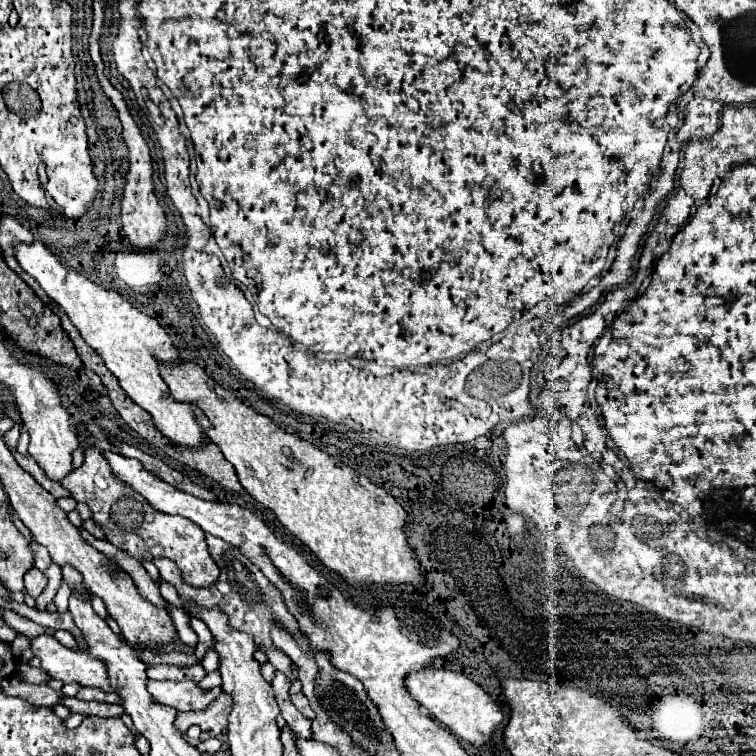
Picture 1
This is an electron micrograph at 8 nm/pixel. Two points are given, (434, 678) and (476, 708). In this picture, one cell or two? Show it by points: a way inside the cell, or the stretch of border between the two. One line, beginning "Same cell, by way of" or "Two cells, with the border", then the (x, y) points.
Same cell, by way of (451, 701)

